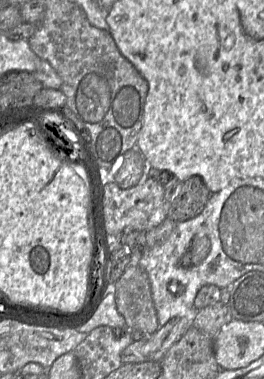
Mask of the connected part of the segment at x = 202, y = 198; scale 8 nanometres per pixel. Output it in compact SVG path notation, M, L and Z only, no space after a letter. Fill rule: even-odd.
M192 176L176 184L172 191L167 217L174 222L183 222L198 216L212 193L199 176Z

